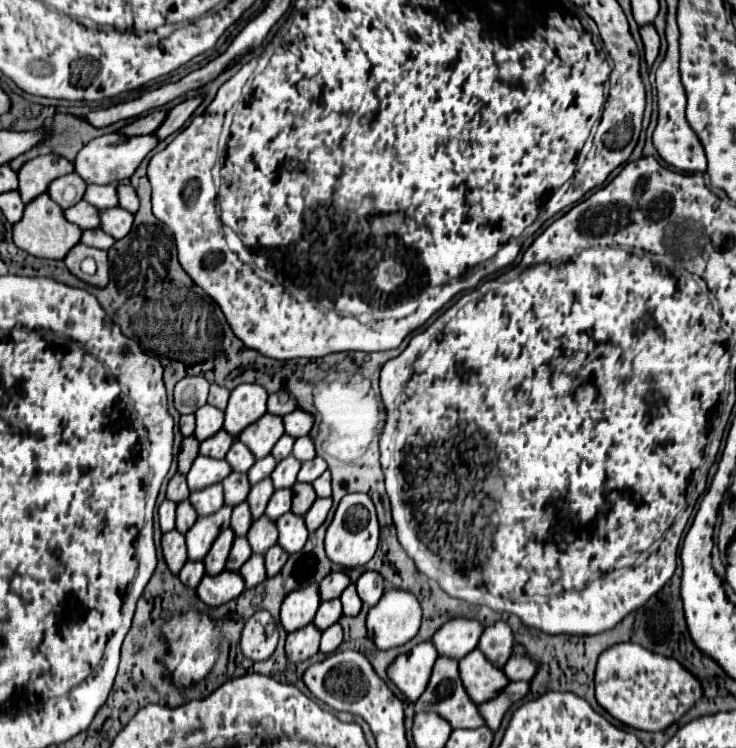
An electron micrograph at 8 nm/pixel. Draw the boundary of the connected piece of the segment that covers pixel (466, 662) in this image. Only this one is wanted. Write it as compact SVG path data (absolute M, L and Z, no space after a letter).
M478 648L460 660L460 678L476 704L498 696L510 682L504 670L494 666Z

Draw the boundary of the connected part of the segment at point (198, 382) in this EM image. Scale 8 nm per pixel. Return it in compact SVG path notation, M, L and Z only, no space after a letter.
M202 374L182 378L174 388L174 406L180 414L194 414L200 406L206 404L210 384Z

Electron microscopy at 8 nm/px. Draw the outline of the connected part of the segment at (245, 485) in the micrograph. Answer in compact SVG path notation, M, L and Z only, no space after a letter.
M232 472L230 476L226 476L222 480L222 484L224 484L224 500L226 500L228 506L238 506L240 502L246 500L246 496L250 492L248 474Z

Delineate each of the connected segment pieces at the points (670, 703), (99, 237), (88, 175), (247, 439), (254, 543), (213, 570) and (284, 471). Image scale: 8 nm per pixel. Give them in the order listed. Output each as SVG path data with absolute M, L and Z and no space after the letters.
M616 644L600 654L596 666L596 698L618 722L658 732L674 724L702 696L700 682L674 658L654 654L640 644Z
M94 228L94 230L86 230L82 234L82 244L92 246L92 248L100 248L100 250L110 250L110 246L114 246L114 238L110 238L110 234L106 234L102 228Z
M120 132L94 138L78 152L74 164L76 174L82 176L88 184L118 184L134 174L134 170L148 156L148 152L156 148L156 144L158 144L156 136L124 136Z
M266 412L258 422L254 422L254 426L248 426L242 432L242 438L238 440L244 442L256 458L264 458L270 454L272 446L278 442L282 434L284 434L282 418Z
M262 516L252 522L252 526L248 530L248 542L252 546L252 552L264 554L270 546L276 544L276 540L278 540L278 530L270 518Z
M230 528L222 530L222 534L214 540L214 546L210 548L210 552L206 554L204 558L204 566L206 566L206 574L210 576L216 576L224 570L224 564L226 564L226 558L230 554L230 548L232 548L232 540L234 540L234 532Z
M294 456L280 460L278 466L276 466L274 472L272 472L274 488L292 488L294 482L296 482L296 474L298 474L300 466L302 466L302 464L300 464Z

